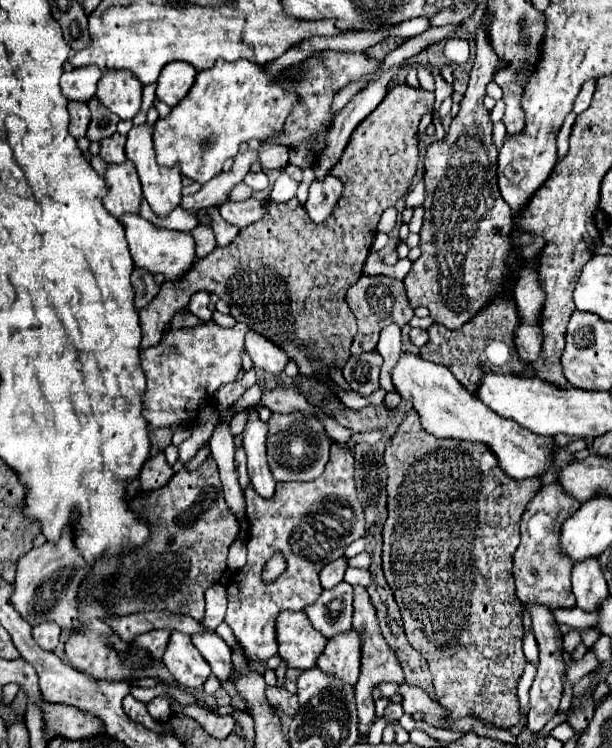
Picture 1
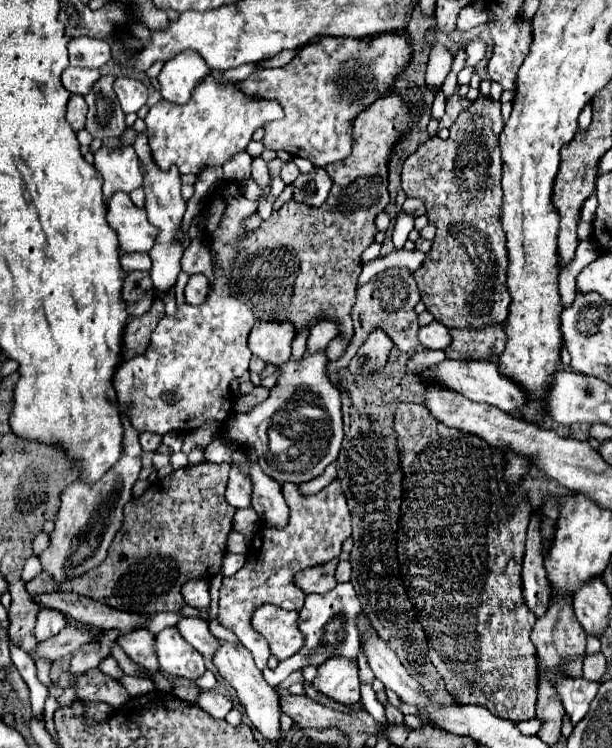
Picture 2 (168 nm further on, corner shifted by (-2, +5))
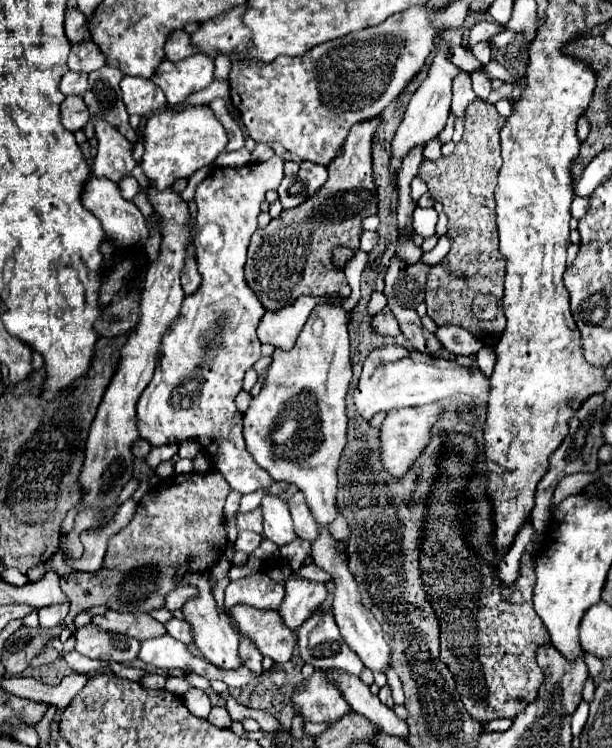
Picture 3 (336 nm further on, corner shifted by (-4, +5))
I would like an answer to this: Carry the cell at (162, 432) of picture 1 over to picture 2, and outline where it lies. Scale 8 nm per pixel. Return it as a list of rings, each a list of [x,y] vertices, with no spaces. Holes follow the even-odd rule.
[[[140,433],[140,445],[144,451],[156,451],[162,443],[160,435],[150,435],[150,433]]]

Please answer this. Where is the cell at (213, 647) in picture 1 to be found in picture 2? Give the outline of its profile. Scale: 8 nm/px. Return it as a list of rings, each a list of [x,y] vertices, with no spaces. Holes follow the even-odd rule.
[[[184,617],[178,625],[180,635],[196,649],[200,651],[206,659],[214,659],[218,647],[220,647],[220,639],[216,639],[212,635],[212,631],[208,629],[208,623],[204,619],[192,619],[192,617]]]

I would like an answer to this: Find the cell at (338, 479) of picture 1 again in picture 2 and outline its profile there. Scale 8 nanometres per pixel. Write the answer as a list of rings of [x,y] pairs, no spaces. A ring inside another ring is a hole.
[[[338,479],[314,495],[300,493],[298,485],[294,483],[284,483],[282,493],[290,507],[288,525],[284,529],[262,525],[258,535],[254,535],[250,541],[250,551],[244,567],[236,575],[224,577],[220,587],[218,621],[238,635],[240,643],[252,653],[258,669],[268,667],[270,647],[266,639],[262,639],[262,635],[250,627],[250,615],[264,603],[286,609],[300,609],[304,605],[306,593],[294,583],[294,575],[304,567],[314,567],[318,563],[336,559],[342,551],[342,541],[352,535],[346,495]]]

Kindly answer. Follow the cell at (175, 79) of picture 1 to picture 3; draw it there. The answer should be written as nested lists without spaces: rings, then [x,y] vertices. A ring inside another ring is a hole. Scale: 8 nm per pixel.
[[[196,53],[182,61],[162,61],[152,75],[152,81],[164,91],[168,105],[182,103],[188,95],[204,89],[212,83],[214,59],[206,53]]]

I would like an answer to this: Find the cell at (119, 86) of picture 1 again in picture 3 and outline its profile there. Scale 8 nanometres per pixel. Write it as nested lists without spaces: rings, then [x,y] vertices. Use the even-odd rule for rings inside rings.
[[[124,77],[120,87],[122,87],[122,99],[124,99],[128,115],[148,117],[168,105],[160,87],[156,87],[150,79]]]

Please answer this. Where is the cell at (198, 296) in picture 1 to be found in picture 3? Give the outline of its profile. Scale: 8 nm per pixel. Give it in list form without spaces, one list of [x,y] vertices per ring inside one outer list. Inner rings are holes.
[[[192,255],[186,257],[184,261],[184,269],[182,269],[182,287],[186,295],[192,295],[198,287],[200,287],[200,273],[196,269],[196,259]]]

